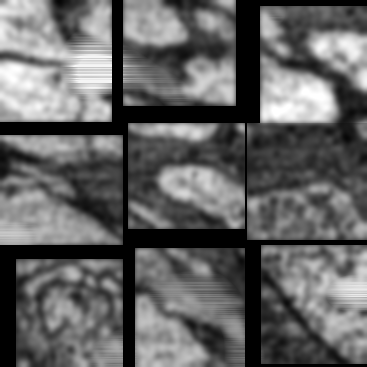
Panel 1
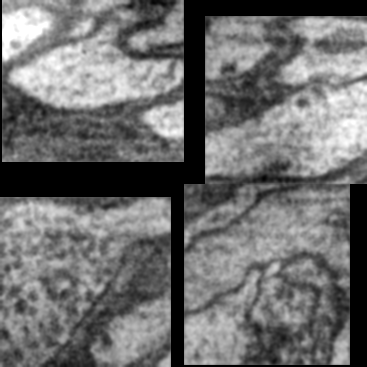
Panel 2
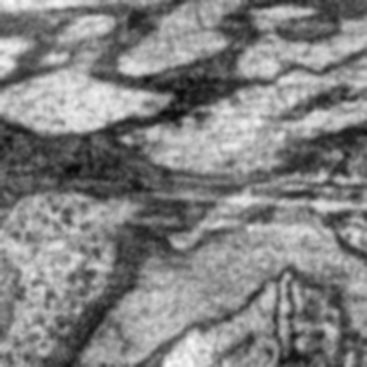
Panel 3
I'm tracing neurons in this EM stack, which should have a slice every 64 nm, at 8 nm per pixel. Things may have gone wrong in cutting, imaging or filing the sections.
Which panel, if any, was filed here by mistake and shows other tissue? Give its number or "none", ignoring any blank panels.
none

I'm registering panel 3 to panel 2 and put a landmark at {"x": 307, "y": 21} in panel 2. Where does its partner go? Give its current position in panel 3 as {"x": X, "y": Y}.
{"x": 286, "y": 5}

